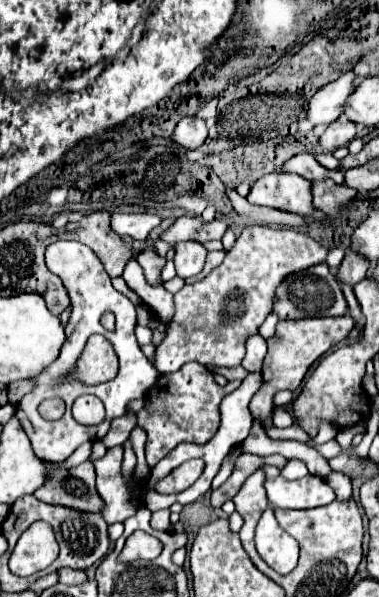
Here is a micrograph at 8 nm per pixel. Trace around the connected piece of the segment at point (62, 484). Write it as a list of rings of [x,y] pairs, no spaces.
[[[91,461],[69,471],[53,471],[45,485],[35,491],[35,497],[43,503],[79,509],[83,513],[101,513],[103,509],[103,499],[95,489],[95,469]]]

